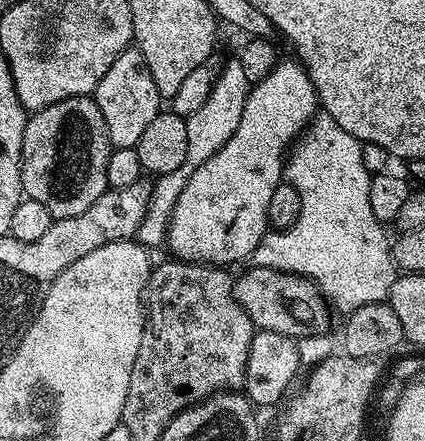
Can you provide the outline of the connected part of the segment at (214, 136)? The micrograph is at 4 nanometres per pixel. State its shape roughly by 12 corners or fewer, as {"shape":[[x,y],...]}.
{"shape":[[222,63],[187,117],[185,164],[154,179],[140,246],[162,247],[189,176],[237,132],[249,83]]}

